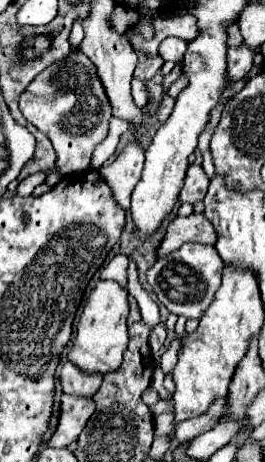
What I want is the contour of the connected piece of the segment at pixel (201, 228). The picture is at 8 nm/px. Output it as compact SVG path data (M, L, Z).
M192 213L184 219L180 215L174 217L174 221L166 229L166 235L160 247L156 249L156 259L180 249L182 243L188 243L188 241L206 243L206 245L216 243L216 231L212 229L212 223L202 213Z

